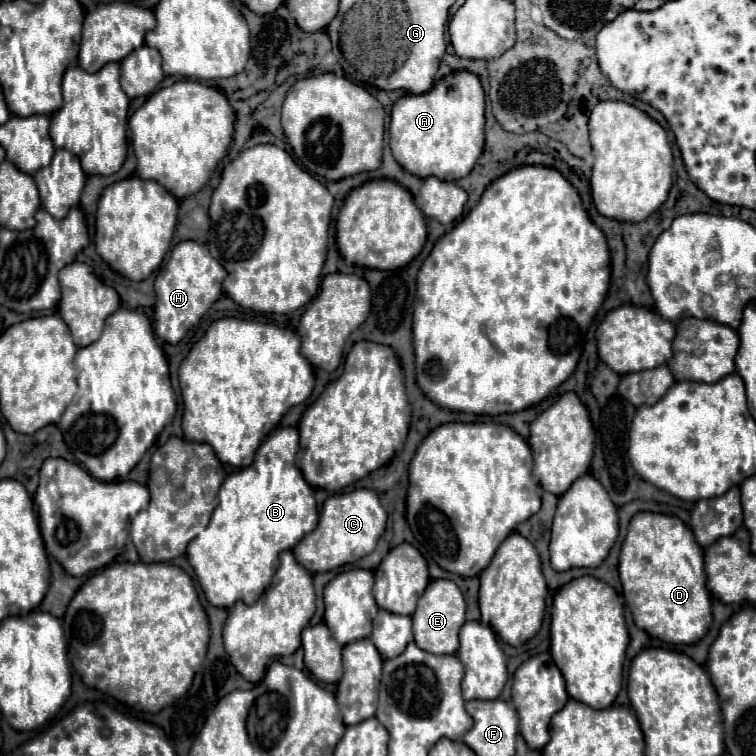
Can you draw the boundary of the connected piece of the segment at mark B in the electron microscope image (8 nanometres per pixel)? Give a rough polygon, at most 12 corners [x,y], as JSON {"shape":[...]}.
{"shape":[[278,427],[229,475],[187,559],[211,605],[253,605],[317,525]]}

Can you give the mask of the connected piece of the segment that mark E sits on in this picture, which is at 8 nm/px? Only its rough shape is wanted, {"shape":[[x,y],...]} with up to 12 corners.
{"shape":[[449,579],[429,583],[413,619],[417,647],[455,653],[465,599]]}

